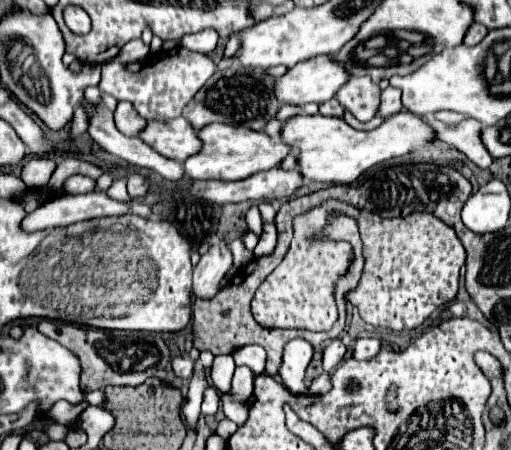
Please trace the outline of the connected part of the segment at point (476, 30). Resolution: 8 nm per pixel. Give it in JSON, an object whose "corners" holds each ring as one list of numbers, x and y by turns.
{"corners":[[472,23,470,25,470,29,468,29,468,33,464,35,464,45,476,45,476,43,480,43,482,39,484,39,484,35,488,33,488,29,484,27,484,25,480,25,480,23]]}

